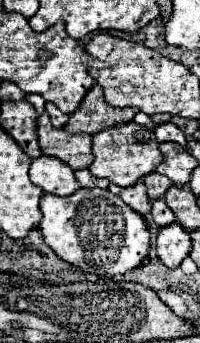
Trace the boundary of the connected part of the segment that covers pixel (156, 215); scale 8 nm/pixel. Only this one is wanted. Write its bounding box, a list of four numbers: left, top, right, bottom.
[152,198,174,228]

